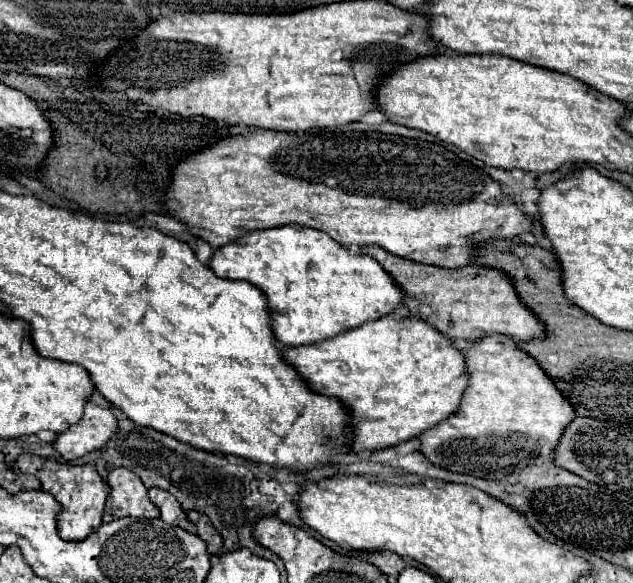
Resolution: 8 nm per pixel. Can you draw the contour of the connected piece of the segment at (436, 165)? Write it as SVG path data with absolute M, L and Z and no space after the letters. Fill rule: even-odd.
M219 127L229 133L205 153L189 157L177 165L173 185L169 187L167 211L189 225L189 231L213 247L235 241L237 237L297 223L325 231L341 245L379 245L393 255L459 269L473 263L477 249L489 241L517 241L519 235L533 231L533 219L521 207L507 199L503 185L491 179L481 167L453 155L439 143L421 139L401 139L375 131L339 131L339 129L311 129L307 133L261 131L251 135L235 135L231 127Z

